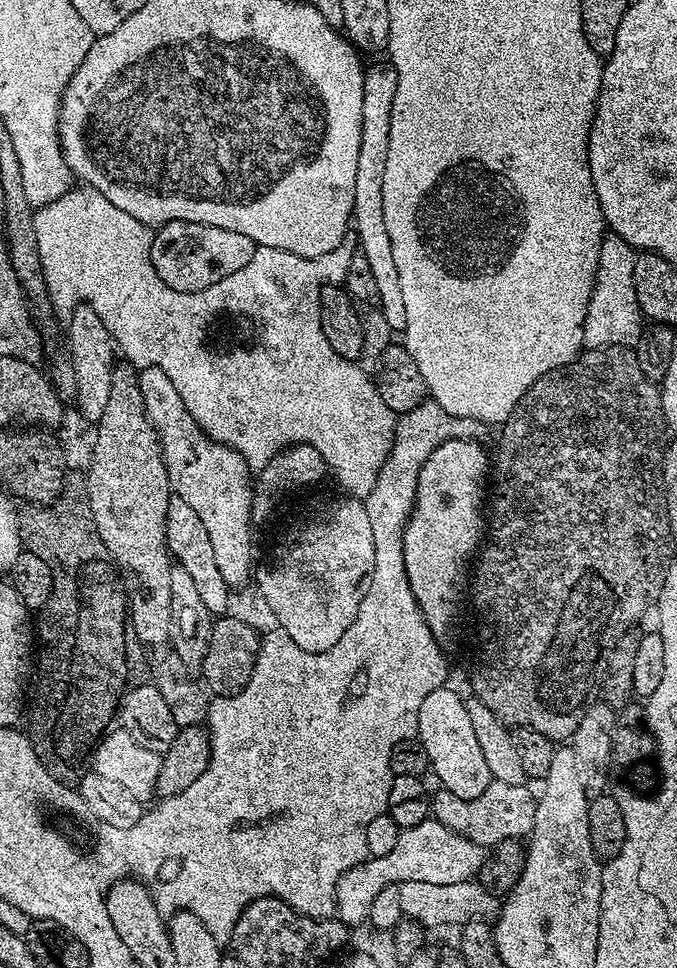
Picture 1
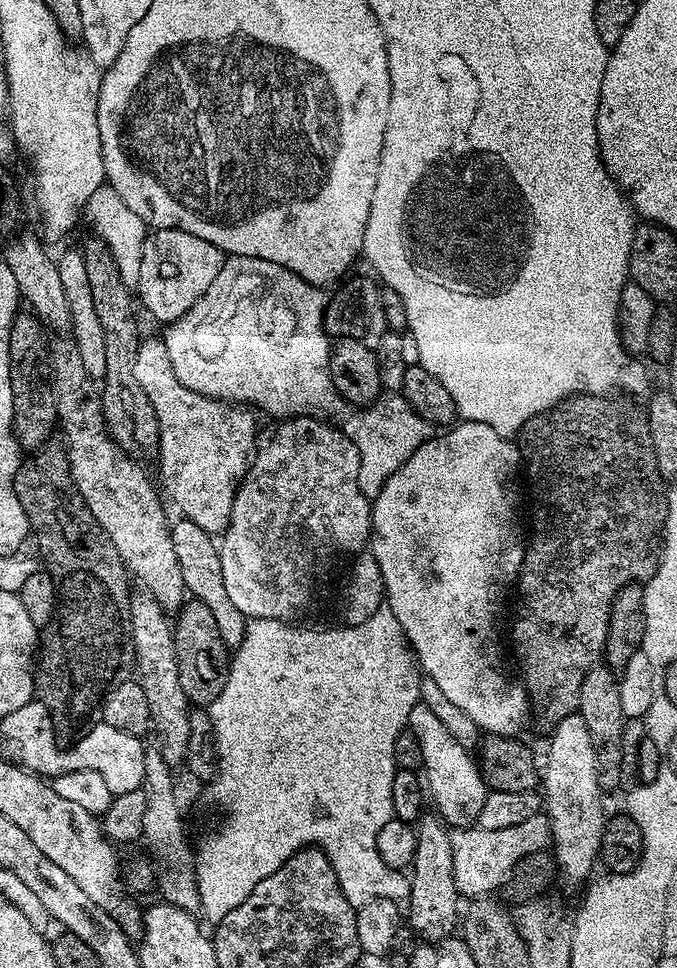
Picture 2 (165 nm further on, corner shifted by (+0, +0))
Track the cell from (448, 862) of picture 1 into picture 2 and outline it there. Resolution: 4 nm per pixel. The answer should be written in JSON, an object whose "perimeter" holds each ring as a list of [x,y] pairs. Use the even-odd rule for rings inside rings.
{"perimeter":[[[537,814],[518,822],[518,826],[506,826],[506,830],[486,830],[473,826],[451,833],[453,844],[453,876],[461,897],[484,898],[503,889],[512,871],[532,852],[545,851],[552,843],[552,828],[548,817]]]}

